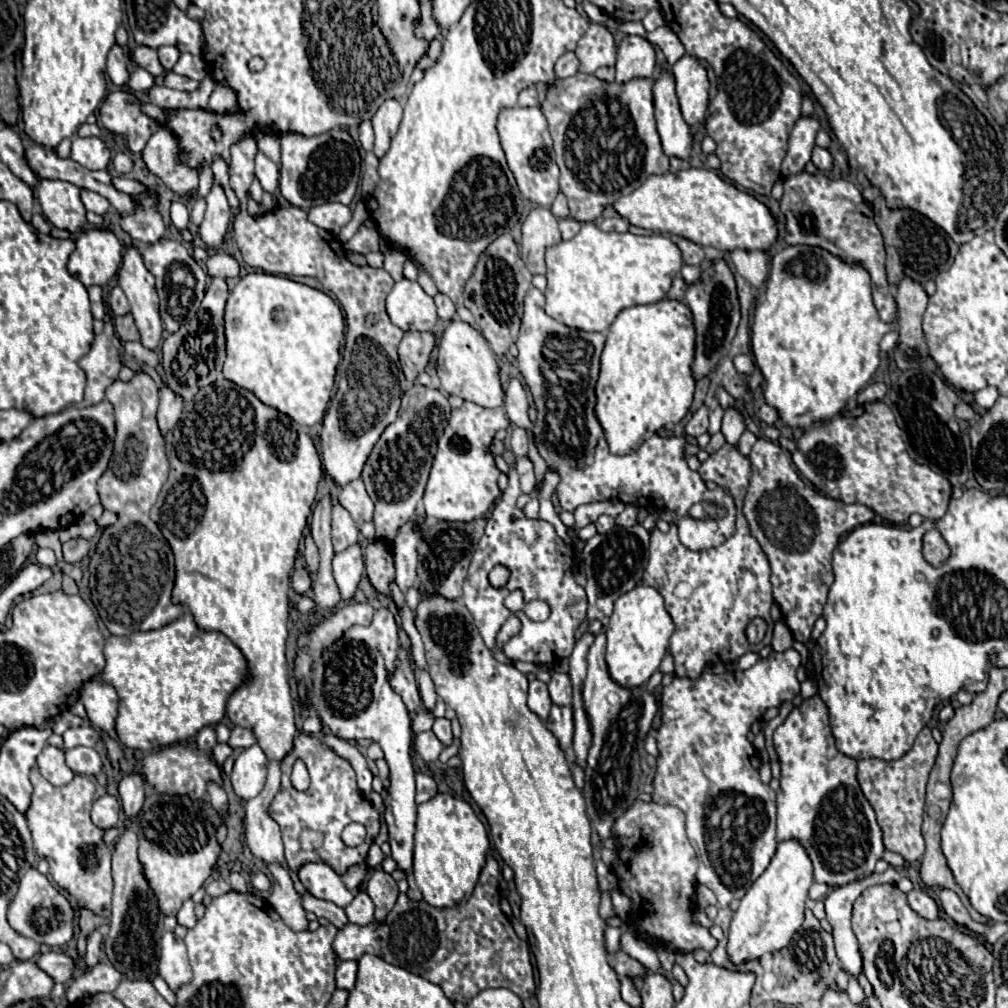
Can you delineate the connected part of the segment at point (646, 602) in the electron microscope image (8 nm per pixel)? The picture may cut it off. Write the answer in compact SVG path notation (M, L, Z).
M637 584L633 590L625 592L617 602L615 610L607 622L607 666L615 682L619 682L625 688L641 686L645 684L651 674L659 668L669 638L673 634L675 626L665 610L663 596L645 584Z

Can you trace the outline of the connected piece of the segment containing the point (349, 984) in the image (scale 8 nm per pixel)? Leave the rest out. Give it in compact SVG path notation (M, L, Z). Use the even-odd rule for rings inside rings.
M341 962L335 972L335 984L341 990L351 990L355 986L357 976L357 962Z

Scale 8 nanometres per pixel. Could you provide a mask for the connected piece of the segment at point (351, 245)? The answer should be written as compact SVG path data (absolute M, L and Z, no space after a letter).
M361 226L361 230L345 244L349 252L359 252L359 254L369 254L369 252L379 252L379 232L375 228Z

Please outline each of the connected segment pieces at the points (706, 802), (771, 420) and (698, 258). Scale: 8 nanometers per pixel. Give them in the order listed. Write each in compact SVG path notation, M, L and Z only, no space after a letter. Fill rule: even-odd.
M789 648L785 652L771 652L767 658L761 658L755 666L747 668L747 670L735 670L735 672L723 672L723 674L711 674L711 672L703 672L699 678L691 680L691 678L679 678L675 676L673 682L669 686L663 688L663 696L661 696L661 726L657 728L655 736L657 736L657 746L661 756L657 758L657 776L653 782L653 802L657 804L669 804L669 806L677 806L683 814L685 814L685 828L687 828L687 838L691 840L695 854L697 854L697 880L699 884L705 884L719 900L719 906L729 906L731 900L735 898L743 898L745 892L751 888L753 880L757 880L757 876L761 876L761 872L769 866L769 860L773 858L773 852L777 848L777 840L775 840L775 792L771 790L771 786L763 784L759 780L759 754L753 748L753 744L749 742L747 734L751 730L751 724L755 720L759 720L767 708L771 706L781 706L785 700L793 700L799 694L799 680L797 680L797 668L801 664L801 656L795 648Z
M763 404L763 406L759 408L757 416L759 416L759 420L763 420L765 424L775 424L775 422L779 420L779 412L777 412L773 406L769 406L769 404Z
M681 238L681 240L677 242L677 246L679 246L681 254L683 254L685 264L691 264L691 266L701 266L701 264L703 264L705 254L703 254L703 248L701 248L699 244L695 244L695 242L687 240L687 238Z

